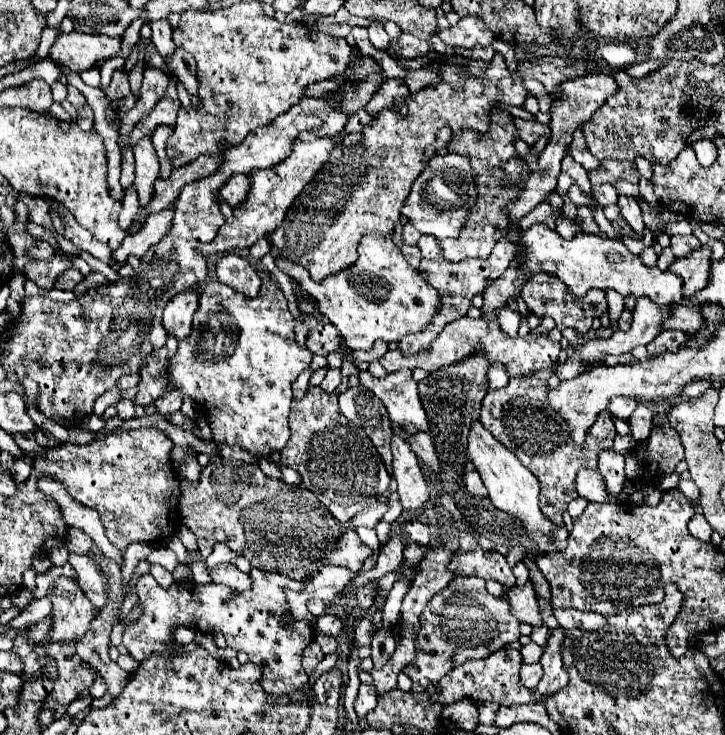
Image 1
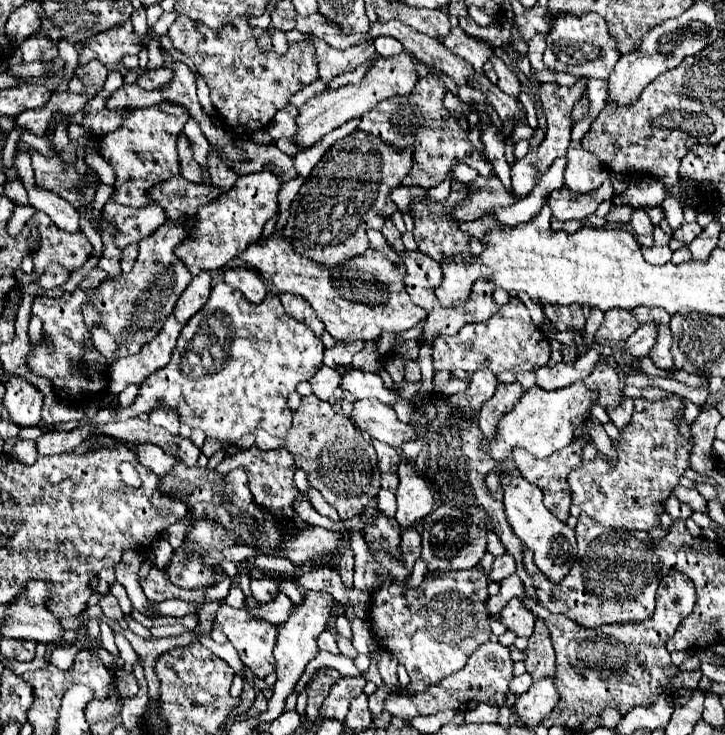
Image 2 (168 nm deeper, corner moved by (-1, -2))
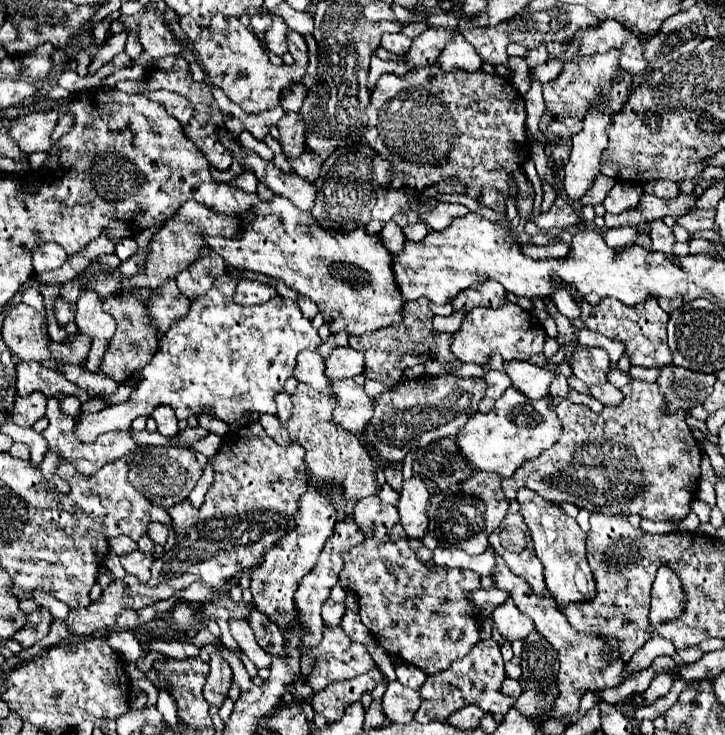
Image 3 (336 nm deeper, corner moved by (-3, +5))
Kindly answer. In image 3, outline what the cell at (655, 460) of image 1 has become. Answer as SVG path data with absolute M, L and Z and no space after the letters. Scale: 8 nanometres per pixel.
M631 382L631 394L615 408L605 408L601 414L593 414L587 406L561 400L555 408L563 434L561 438L545 450L541 456L523 462L511 478L501 478L501 488L507 500L515 500L515 494L521 486L529 486L533 492L541 494L551 502L571 502L589 512L601 514L639 514L649 520L683 520L689 514L689 504L695 496L699 484L699 464L701 448L691 436L687 426L687 410L669 412L665 408L665 398L659 392L657 382Z

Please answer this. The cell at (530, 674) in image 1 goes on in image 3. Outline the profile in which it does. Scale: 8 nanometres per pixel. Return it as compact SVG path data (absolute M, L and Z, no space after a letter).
M507 678L507 680L501 684L501 692L507 694L507 696L513 696L513 698L517 698L517 694L521 692L521 688L523 688L521 680L513 680L513 678Z

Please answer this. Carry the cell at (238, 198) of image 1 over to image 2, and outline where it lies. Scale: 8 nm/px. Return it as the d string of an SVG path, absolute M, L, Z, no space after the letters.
M209 151L207 155L207 169L209 169L209 175L211 175L211 183L217 185L221 191L229 191L235 181L239 179L239 175L231 169L225 167L225 163L221 161L221 157L217 157L213 151Z

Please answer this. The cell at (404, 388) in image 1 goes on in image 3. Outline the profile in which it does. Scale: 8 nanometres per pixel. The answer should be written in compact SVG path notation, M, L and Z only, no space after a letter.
M351 346L335 348L333 354L325 360L327 368L325 374L331 380L343 380L343 378L355 378L363 374L363 354L353 350Z

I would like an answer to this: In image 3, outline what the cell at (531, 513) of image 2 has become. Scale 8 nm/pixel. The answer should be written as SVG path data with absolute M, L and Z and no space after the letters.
M519 488L517 502L521 506L523 520L531 530L533 548L545 568L545 582L553 598L561 604L591 600L595 596L595 582L585 558L585 532L581 530L577 520L569 518L559 504L547 502L529 488Z

